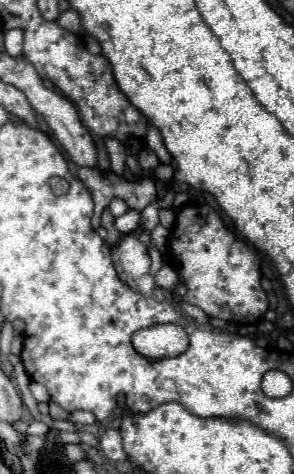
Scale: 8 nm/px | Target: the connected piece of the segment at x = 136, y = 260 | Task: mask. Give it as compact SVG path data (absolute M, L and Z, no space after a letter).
M126 234L118 246L118 258L122 264L122 270L132 276L132 278L140 278L144 274L150 272L150 256L148 256L148 248L144 242L140 242L140 238L136 234Z

